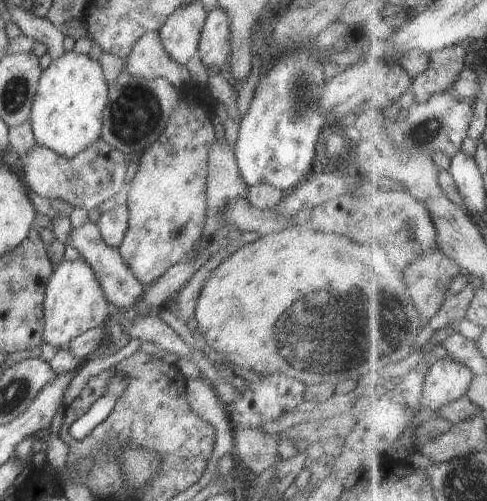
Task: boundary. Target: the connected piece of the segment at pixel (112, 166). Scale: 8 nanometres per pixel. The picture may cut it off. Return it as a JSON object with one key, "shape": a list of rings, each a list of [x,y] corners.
{"shape":[[[102,138],[72,158],[58,155],[37,143],[20,157],[20,161],[24,173],[22,179],[27,189],[44,197],[47,202],[60,199],[70,203],[73,208],[86,208],[89,212],[110,197],[122,199],[128,189],[128,184],[124,182],[128,166],[125,155],[108,145]]]}

